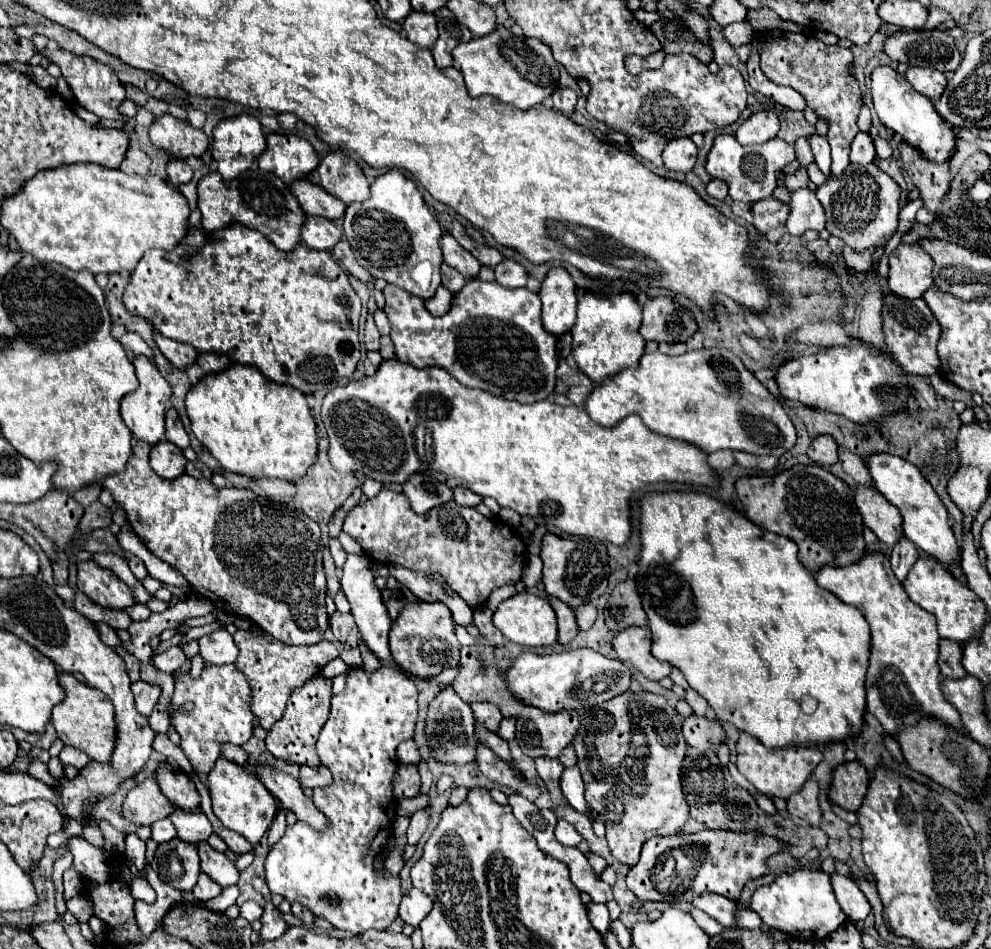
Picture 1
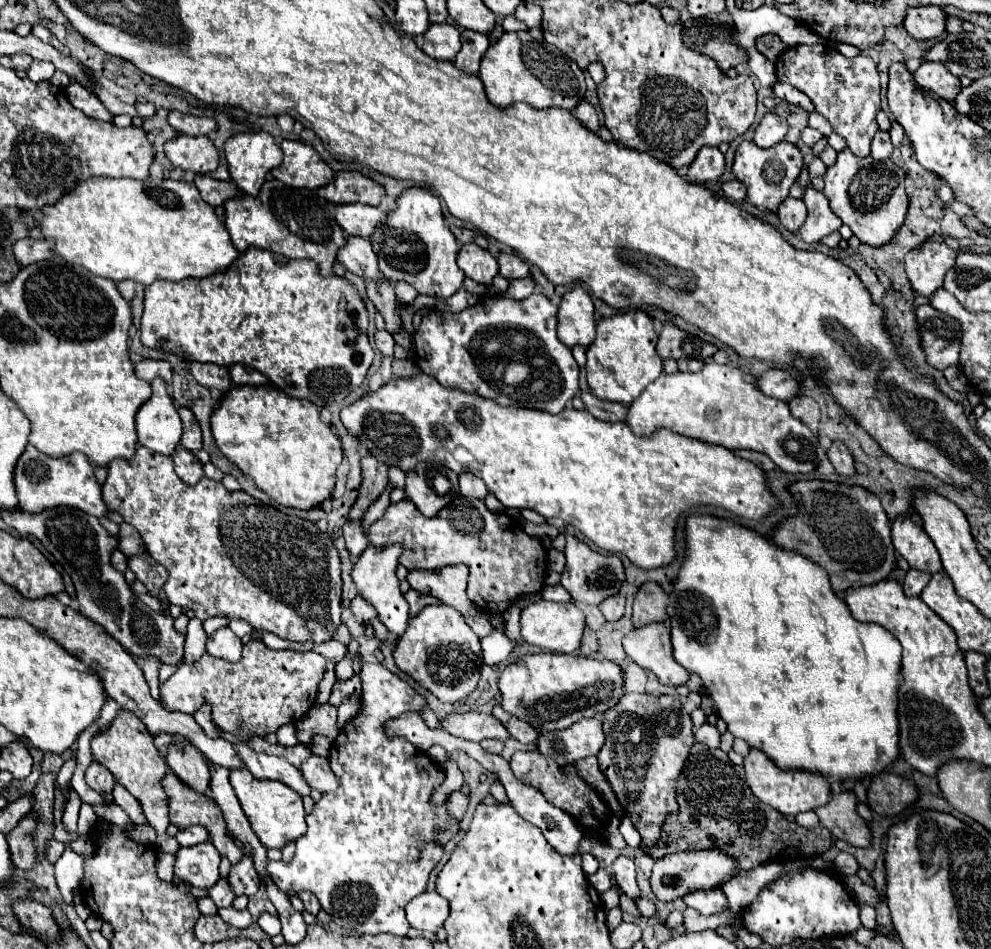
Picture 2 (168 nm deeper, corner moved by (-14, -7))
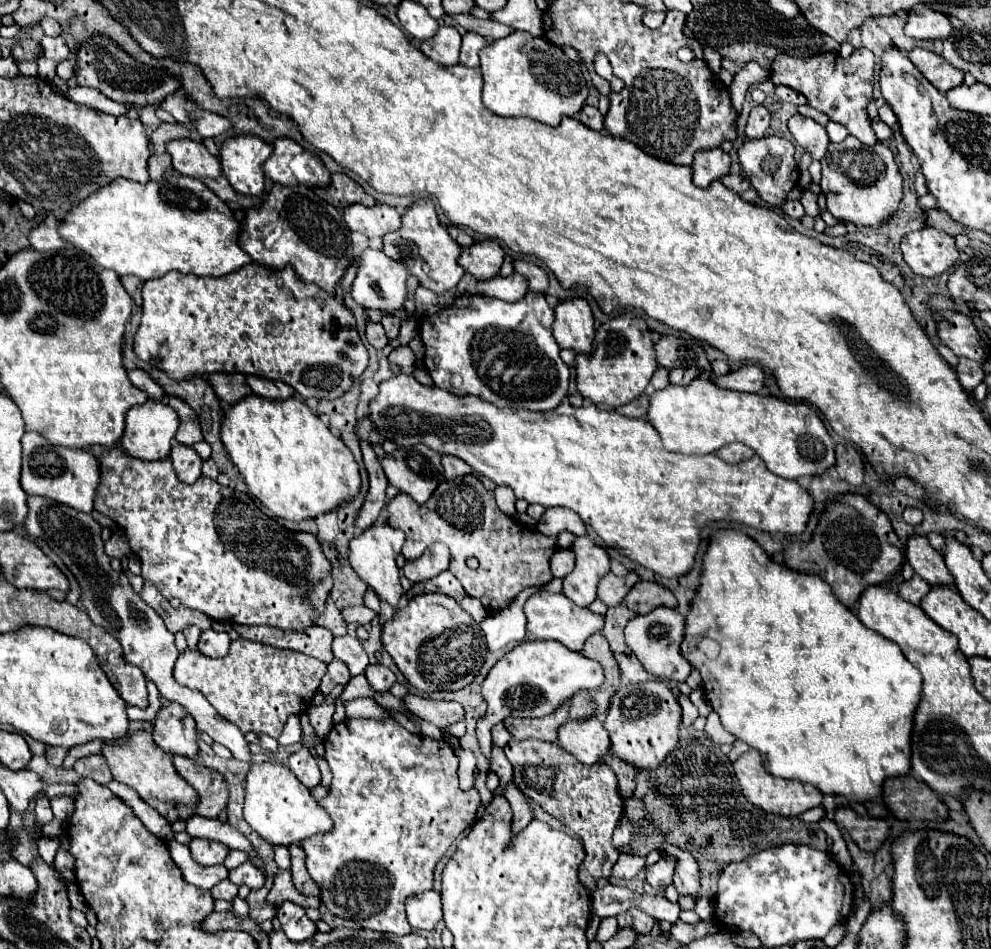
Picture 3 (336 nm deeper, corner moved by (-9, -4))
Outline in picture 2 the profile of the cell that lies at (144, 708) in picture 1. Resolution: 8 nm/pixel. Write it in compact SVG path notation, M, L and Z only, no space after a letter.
M249 641L243 647L243 657L237 663L229 663L225 659L217 659L211 655L203 655L195 663L183 663L179 669L159 685L161 689L161 705L171 711L181 711L181 713L195 713L203 703L211 705L213 717L217 719L217 725L235 735L237 739L247 739L247 737L265 737L269 733L275 733L281 725L295 723L305 713L313 707L315 697L317 697L317 685L323 679L325 671L325 659L319 653L307 651L307 653L297 653L297 651L273 651L261 641Z

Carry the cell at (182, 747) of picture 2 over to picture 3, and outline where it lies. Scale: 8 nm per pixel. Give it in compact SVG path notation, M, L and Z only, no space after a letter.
M170 704L168 708L160 708L156 714L154 742L172 756L184 756L196 760L198 756L198 734L194 718L182 706Z

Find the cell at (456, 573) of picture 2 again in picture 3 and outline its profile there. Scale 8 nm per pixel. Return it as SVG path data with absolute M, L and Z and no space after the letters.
M430 546L430 550L426 550L426 554L422 554L418 560L406 562L402 572L412 584L416 584L434 578L448 568L450 568L450 552L446 550L446 546Z

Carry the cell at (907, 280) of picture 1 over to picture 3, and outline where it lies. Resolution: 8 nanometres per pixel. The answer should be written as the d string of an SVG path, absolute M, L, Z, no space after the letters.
M930 226L906 234L900 248L904 254L904 262L912 268L914 274L924 278L940 276L958 260L954 238Z

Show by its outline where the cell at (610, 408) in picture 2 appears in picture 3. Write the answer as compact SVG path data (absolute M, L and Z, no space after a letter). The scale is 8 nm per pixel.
M642 394L636 400L632 400L632 402L624 404L624 406L620 406L620 408L616 408L616 412L624 414L628 418L644 418L646 416L646 406L648 406L648 396Z

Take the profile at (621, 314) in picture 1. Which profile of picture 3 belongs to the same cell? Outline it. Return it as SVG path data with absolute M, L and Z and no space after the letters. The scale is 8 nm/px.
M624 312L596 330L590 352L576 356L578 392L590 398L592 404L606 404L610 408L624 406L646 390L656 368L658 364L646 322L638 314Z

